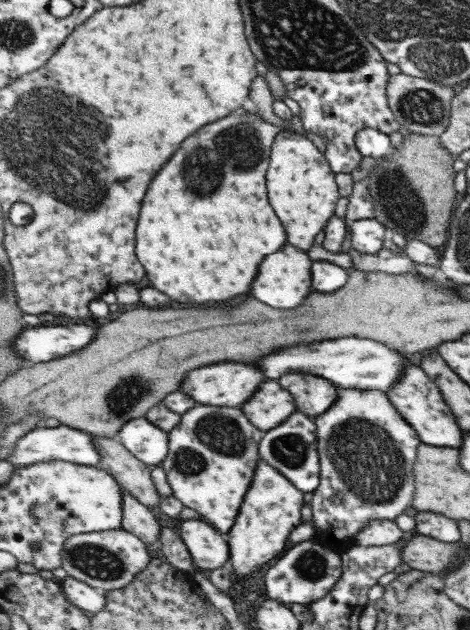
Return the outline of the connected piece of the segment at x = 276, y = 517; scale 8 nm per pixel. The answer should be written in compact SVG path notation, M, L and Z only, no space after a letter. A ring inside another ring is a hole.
M260 457L254 484L251 485L250 492L243 501L234 528L227 535L231 551L229 564L233 567L235 580L246 580L251 573L259 571L261 566L277 558L287 548L291 532L302 523L303 504L305 504L304 492L299 490L299 487L295 486L282 471Z

